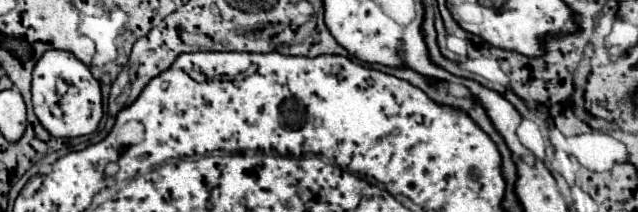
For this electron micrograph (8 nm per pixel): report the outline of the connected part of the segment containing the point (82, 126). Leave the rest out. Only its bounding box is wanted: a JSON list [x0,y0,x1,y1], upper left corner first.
[32,49,102,137]

